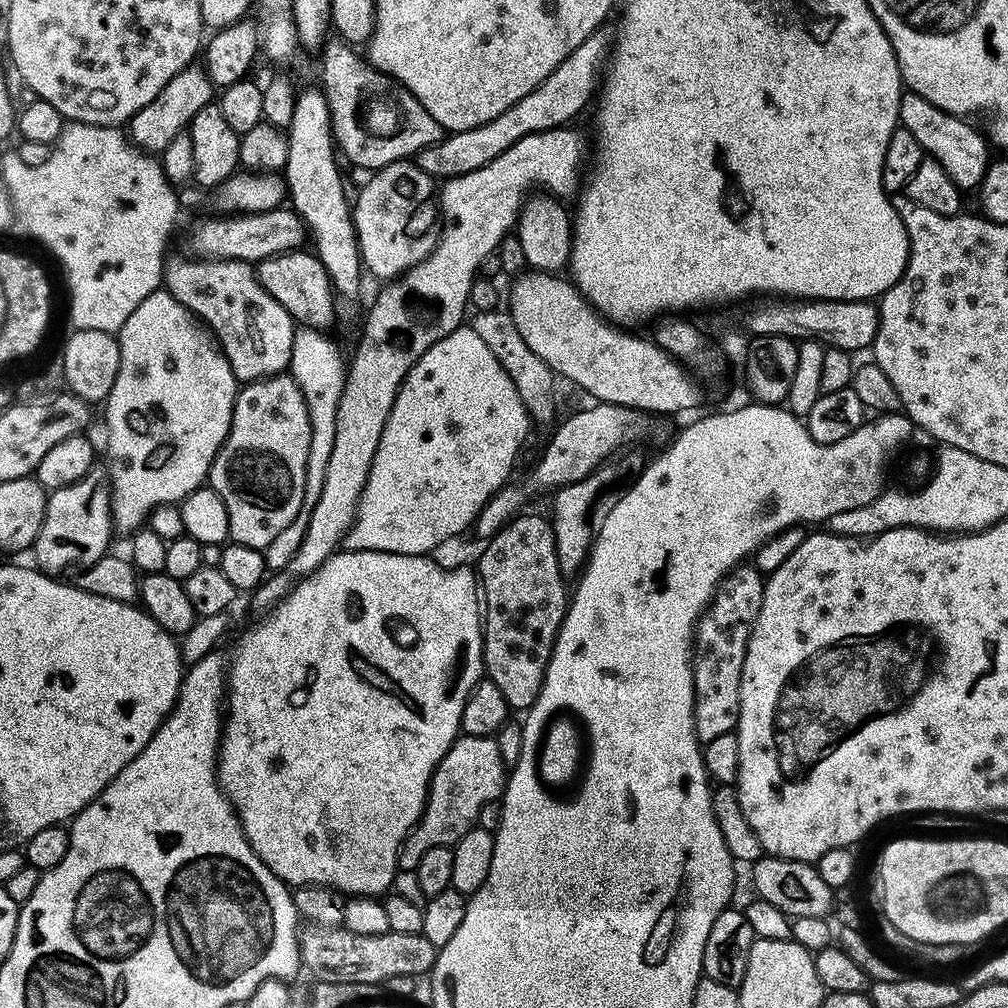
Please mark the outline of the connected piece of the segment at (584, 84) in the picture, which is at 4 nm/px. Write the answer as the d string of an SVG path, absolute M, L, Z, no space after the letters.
M604 30L592 32L590 38L582 42L582 46L578 46L569 56L562 58L562 62L558 62L558 66L554 66L554 70L550 70L550 74L546 74L546 78L542 78L542 82L538 82L538 86L534 86L534 90L526 94L526 98L518 98L518 102L514 102L510 110L502 110L498 118L482 126L474 126L474 130L445 135L436 144L422 148L415 155L414 163L433 178L461 176L486 166L486 162L494 162L498 154L510 150L514 142L530 134L549 132L571 125L572 119L587 106L591 94L593 97L609 51L609 33L607 36Z

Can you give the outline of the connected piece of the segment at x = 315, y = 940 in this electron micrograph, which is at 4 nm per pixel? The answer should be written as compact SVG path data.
M308 926L299 933L300 962L305 969L313 972L313 977L330 982L347 984L383 985L390 978L431 973L436 961L437 948L420 934L366 934L356 936L342 926L339 928L318 928Z

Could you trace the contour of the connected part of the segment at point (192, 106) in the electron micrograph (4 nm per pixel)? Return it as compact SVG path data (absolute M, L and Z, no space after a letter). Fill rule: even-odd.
M189 66L174 74L174 78L170 78L170 82L162 86L154 102L142 106L142 110L138 110L132 116L130 139L137 148L149 154L163 153L174 137L191 125L194 114L198 114L198 110L202 110L207 104L213 103L214 85L209 80L207 71L203 67L196 67Z

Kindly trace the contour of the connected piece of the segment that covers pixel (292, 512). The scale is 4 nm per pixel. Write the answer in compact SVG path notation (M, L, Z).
M291 374L265 376L263 380L245 383L237 391L232 411L232 425L224 445L218 450L208 471L207 483L226 504L230 518L229 537L235 543L261 550L268 548L282 530L289 528L305 507L306 464L312 438L311 416L296 377Z

